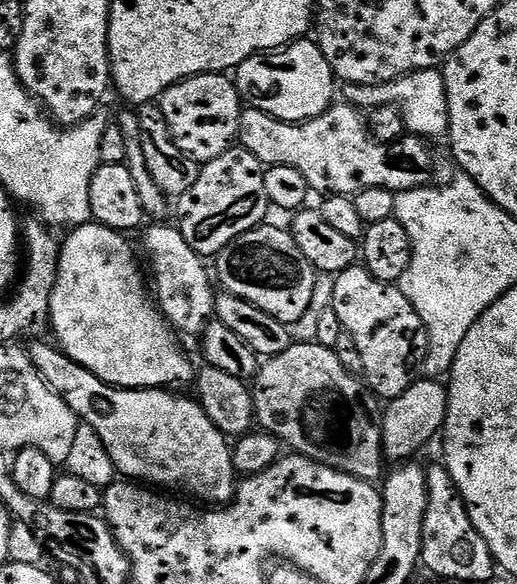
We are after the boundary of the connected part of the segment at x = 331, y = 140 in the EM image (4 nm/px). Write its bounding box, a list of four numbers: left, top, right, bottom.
[238,102,436,197]

